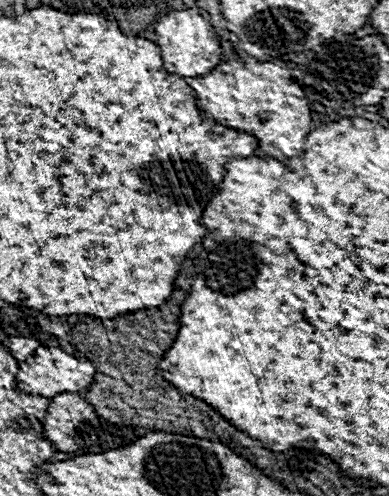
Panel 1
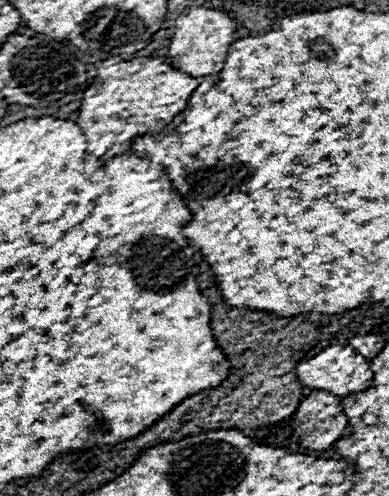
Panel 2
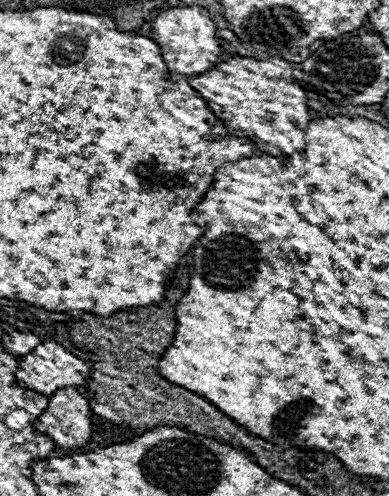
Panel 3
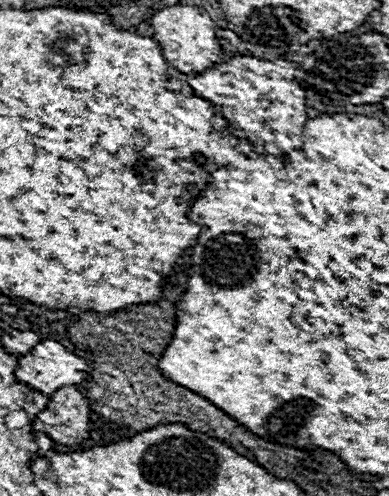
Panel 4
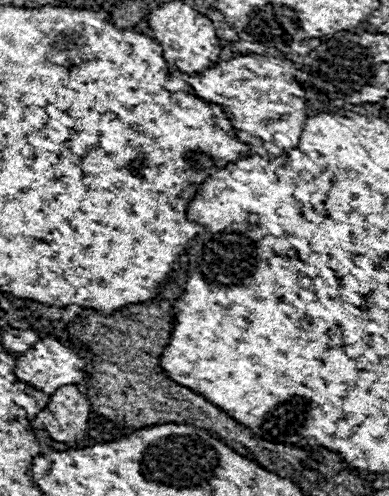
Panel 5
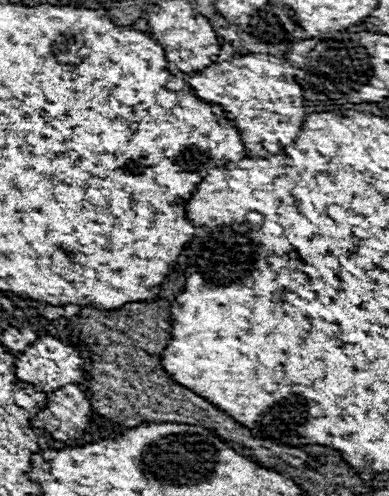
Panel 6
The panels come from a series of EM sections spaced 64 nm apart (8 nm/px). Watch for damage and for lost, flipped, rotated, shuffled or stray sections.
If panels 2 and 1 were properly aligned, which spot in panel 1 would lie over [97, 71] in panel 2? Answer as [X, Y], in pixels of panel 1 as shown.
[291, 71]

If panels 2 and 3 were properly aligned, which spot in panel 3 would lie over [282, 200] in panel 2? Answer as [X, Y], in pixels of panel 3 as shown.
[106, 200]

